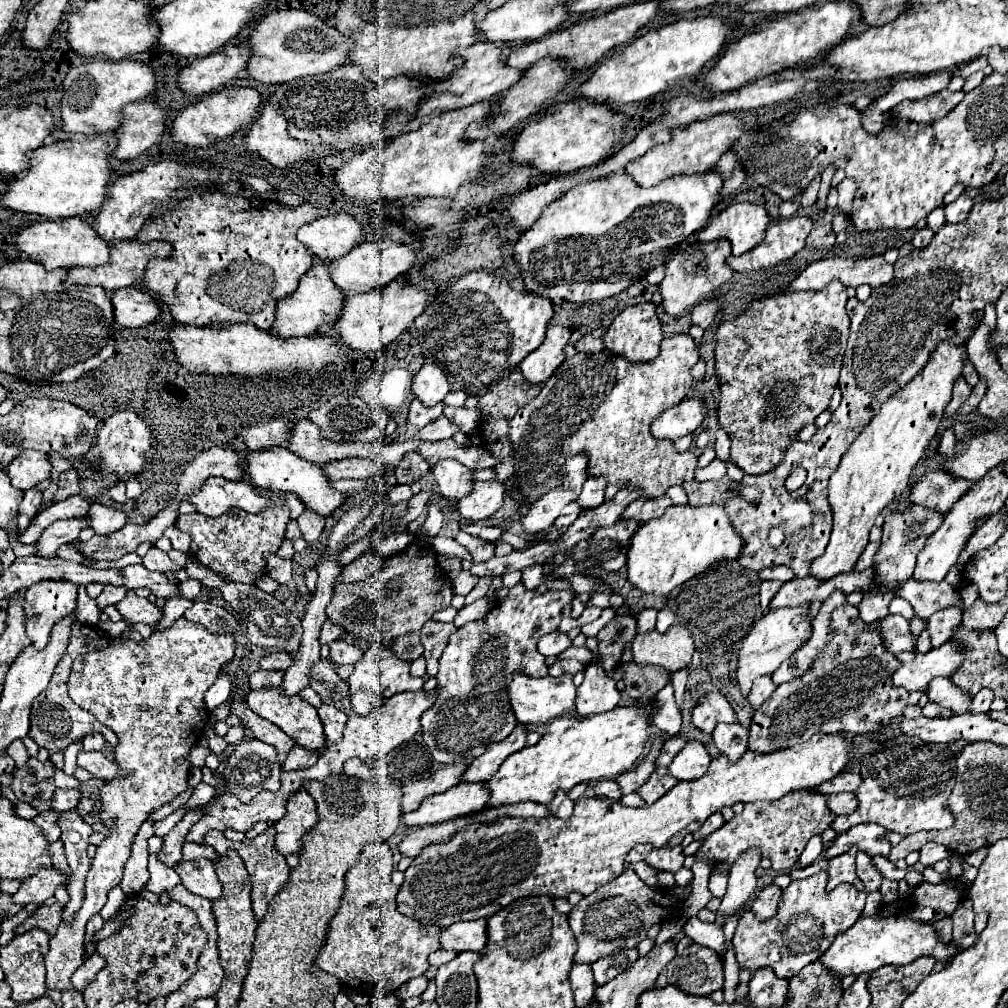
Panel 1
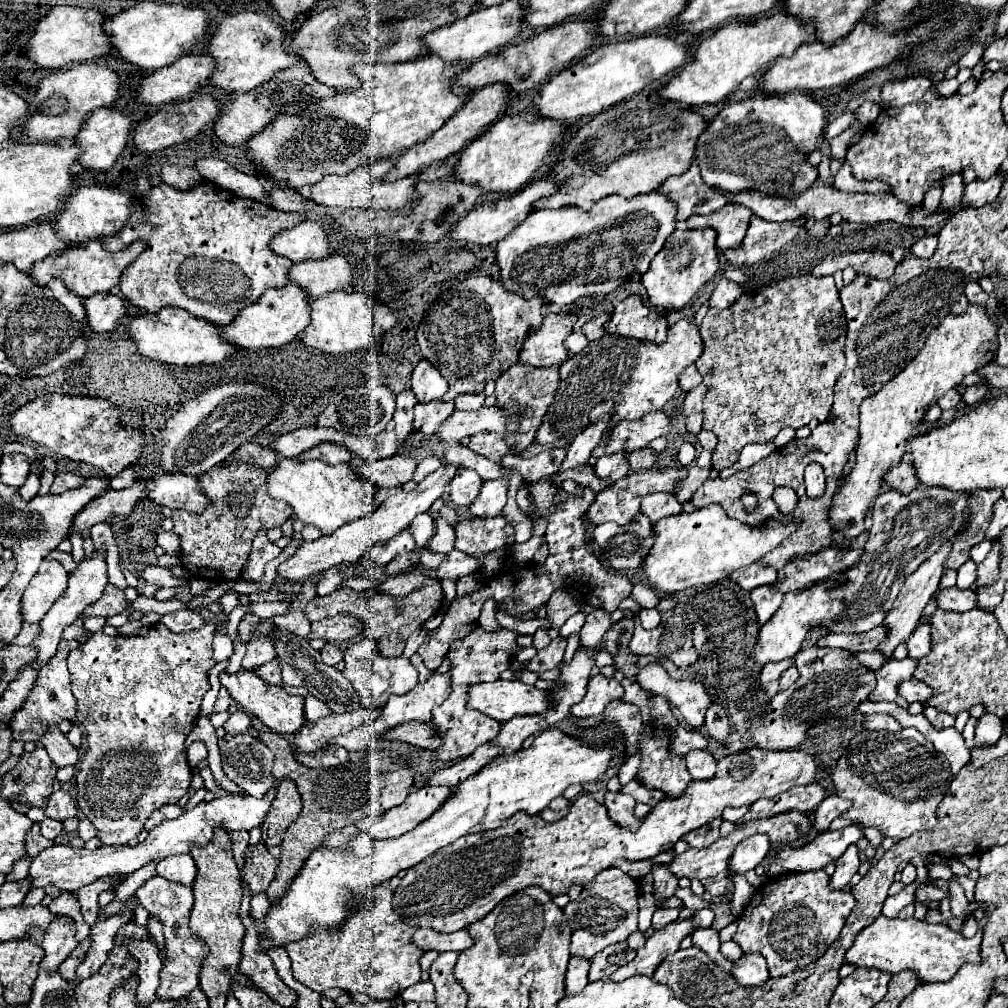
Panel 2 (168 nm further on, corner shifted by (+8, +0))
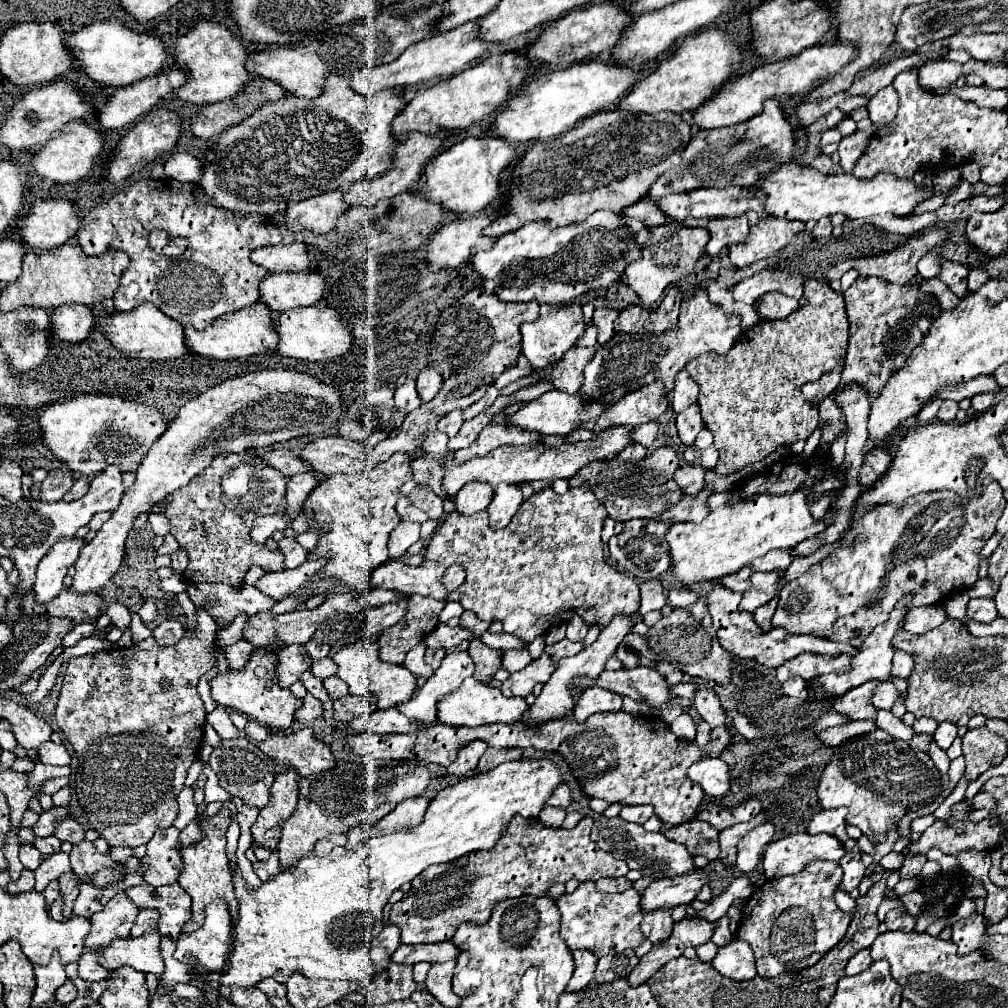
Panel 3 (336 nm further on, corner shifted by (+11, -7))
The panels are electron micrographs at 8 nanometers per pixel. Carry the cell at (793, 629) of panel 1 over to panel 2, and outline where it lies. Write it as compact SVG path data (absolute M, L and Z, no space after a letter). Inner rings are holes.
M920 484L910 494L900 494L898 490L880 492L876 496L876 502L872 504L872 530L870 530L868 542L862 550L860 562L856 562L856 566L852 566L844 572L836 572L836 574L828 576L828 580L832 584L834 582L840 584L838 588L828 588L826 584L816 582L816 584L810 584L800 590L784 594L784 602L780 604L776 614L758 630L758 644L756 644L754 660L758 664L768 664L768 662L778 662L778 660L794 656L800 650L802 642L806 640L806 634L812 628L826 628L828 632L838 634L838 632L868 632L868 630L880 626L884 622L888 610L892 608L892 604L902 588L902 582L922 562L926 562L936 550L940 550L940 546L944 542L954 542L952 550L944 562L944 568L958 570L964 562L970 560L970 548L984 540L984 530L988 528L988 522L992 520L992 506L1000 496L1002 496L1002 490L974 490L970 494L960 494L960 492L952 492L946 488L928 488L924 484ZM966 508L970 512L968 522L964 522Z

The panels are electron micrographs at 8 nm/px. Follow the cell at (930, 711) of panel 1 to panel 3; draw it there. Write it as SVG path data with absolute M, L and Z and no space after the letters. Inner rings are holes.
M939 723L937 731L933 733L933 739L941 749L949 749L955 737L957 737L957 725L955 723Z

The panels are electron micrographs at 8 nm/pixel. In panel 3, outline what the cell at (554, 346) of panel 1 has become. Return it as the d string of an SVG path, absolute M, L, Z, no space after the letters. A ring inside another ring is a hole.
M565 305L565 307L553 309L549 315L521 325L521 335L523 335L521 353L525 355L531 367L543 369L553 361L557 361L569 347L573 347L577 339L583 335L583 331L585 331L585 323L583 323L583 313L579 305Z

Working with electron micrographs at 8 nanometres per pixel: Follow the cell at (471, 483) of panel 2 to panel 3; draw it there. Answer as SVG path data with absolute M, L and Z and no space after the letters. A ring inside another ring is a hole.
M469 483L469 485L463 485L459 489L459 493L455 495L455 507L459 513L465 513L465 515L473 515L473 513L479 513L483 509L487 509L489 501L493 497L493 489L485 483Z

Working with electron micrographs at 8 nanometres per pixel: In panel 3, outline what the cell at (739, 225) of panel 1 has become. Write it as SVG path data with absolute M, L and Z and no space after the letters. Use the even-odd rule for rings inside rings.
M689 217L683 221L683 225L685 227L703 227L711 233L709 245L705 247L705 251L709 255L719 255L729 245L745 241L745 237L749 235L747 217L715 217L715 219Z

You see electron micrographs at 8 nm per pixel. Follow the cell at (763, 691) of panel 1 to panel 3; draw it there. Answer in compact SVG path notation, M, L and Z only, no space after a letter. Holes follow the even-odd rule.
M801 653L799 657L785 661L785 665L777 667L777 681L783 683L789 677L801 677L805 681L811 681L815 677L841 671L849 667L851 657L849 655L835 655L835 657L817 657L813 653Z

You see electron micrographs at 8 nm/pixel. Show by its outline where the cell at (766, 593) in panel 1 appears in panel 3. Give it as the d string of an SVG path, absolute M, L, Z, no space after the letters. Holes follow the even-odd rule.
M777 597L773 601L769 601L769 605L763 605L753 611L753 619L761 629L765 629L765 631L771 629L771 617L775 613L775 607L777 607Z

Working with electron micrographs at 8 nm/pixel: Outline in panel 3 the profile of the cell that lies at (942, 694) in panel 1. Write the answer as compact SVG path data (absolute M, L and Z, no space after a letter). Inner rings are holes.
M885 681L883 685L877 685L877 693L873 695L873 705L877 705L877 709L891 709L897 699L899 699L897 687L891 681Z

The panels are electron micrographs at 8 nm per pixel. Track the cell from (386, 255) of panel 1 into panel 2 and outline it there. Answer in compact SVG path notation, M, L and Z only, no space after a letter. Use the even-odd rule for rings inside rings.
M328 256L322 260L298 262L290 270L290 282L298 284L310 298L320 298L328 292L350 292L354 268L344 256Z

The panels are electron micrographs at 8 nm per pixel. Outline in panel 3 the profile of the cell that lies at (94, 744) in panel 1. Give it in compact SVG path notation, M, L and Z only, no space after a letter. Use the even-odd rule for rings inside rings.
M47 741L47 745L41 745L41 749L39 749L39 761L47 763L47 765L69 765L71 757L69 757L65 743L57 745L53 741Z

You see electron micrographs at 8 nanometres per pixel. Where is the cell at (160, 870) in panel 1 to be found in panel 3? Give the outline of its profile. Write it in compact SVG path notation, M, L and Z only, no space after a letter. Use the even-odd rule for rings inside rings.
M129 847L111 848L111 858L120 864L124 864L129 858L133 857L133 849Z

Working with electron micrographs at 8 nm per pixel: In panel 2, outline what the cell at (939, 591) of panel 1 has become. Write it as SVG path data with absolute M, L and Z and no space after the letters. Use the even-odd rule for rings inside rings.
M944 588L938 592L938 608L954 610L954 612L968 612L976 606L976 594L972 590L958 590L958 588Z

